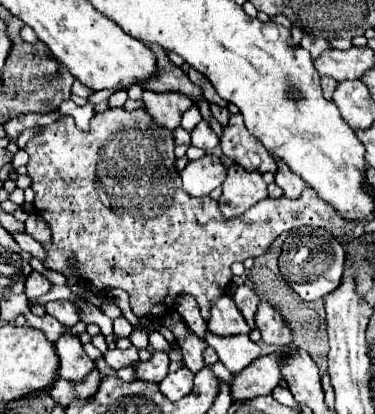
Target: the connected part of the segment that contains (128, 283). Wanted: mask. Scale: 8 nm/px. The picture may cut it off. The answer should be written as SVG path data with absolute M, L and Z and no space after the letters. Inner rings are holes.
M107 109L95 113L87 131L79 129L73 117L61 117L43 127L43 131L27 143L25 151L29 153L27 175L33 179L31 189L35 191L33 205L53 233L53 245L45 247L45 267L65 275L75 273L83 277L83 281L93 283L99 291L107 287L125 289L137 317L171 313L177 295L187 293L197 299L203 319L207 321L211 317L211 303L225 293L233 277L231 265L235 261L263 255L277 235L291 229L323 227L331 231L345 227L339 213L321 201L311 187L307 187L299 199L267 197L243 215L227 221L217 201L211 197L189 197L183 191L179 173L175 171L173 149L173 133L159 127L145 109ZM69 255L77 257L77 269L69 269Z

